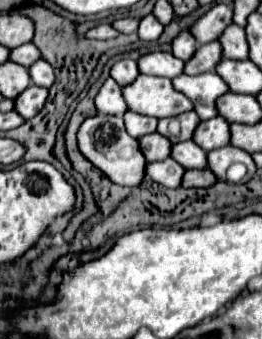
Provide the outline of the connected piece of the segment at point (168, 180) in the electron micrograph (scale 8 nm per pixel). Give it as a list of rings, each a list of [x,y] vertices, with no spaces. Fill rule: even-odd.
[[[165,158],[161,162],[151,162],[145,168],[145,176],[153,182],[159,182],[165,188],[181,186],[183,174],[185,174],[185,168],[181,164],[177,164],[173,158]]]

